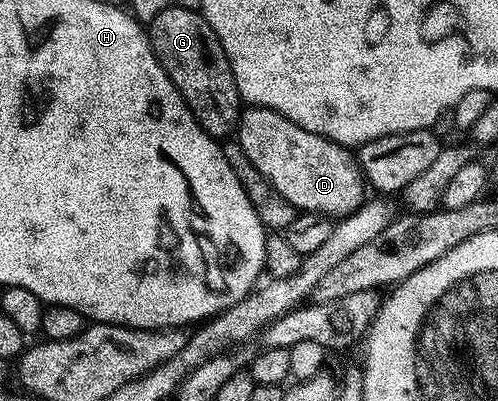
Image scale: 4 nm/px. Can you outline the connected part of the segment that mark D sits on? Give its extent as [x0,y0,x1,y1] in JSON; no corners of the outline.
[235,106,367,216]

